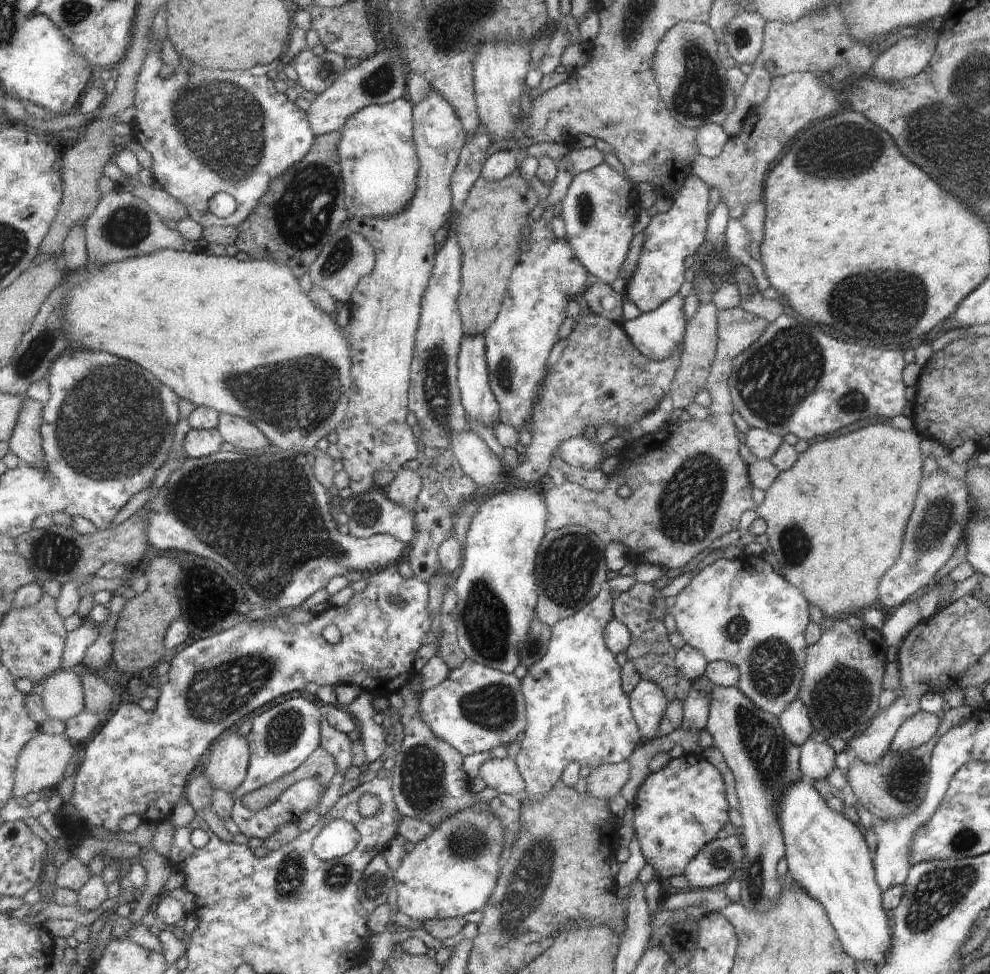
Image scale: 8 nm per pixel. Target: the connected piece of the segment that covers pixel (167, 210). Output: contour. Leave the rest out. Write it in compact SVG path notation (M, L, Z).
M141 183L135 186L135 190L142 200L150 203L158 214L167 220L180 220L192 218L192 212L188 210L186 204L182 204L171 192L164 188L155 188L154 185L144 185Z

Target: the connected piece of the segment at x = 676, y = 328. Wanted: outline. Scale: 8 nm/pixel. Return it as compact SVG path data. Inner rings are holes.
M678 293L673 299L670 299L662 308L651 313L642 313L639 317L627 320L623 327L629 333L639 349L652 360L670 360L676 356L680 348L685 348L686 333L689 322L686 321L686 297Z

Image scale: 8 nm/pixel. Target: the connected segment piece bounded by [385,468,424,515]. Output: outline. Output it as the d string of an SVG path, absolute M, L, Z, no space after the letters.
M419 468L417 470L402 469L398 473L396 482L385 491L388 498L394 500L398 506L408 508L410 512L414 512L416 515L423 488L424 480L422 480Z

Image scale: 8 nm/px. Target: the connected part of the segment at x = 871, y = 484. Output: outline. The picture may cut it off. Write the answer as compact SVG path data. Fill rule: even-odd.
M878 422L864 426L854 432L848 432L843 436L834 436L834 438L826 438L820 442L814 442L805 452L799 453L796 464L790 470L779 472L776 480L765 491L765 499L757 505L756 512L758 517L764 518L767 524L766 534L768 536L768 544L772 547L772 554L779 562L782 571L782 578L785 578L790 584L793 584L802 593L806 602L810 605L818 607L822 616L828 618L841 618L852 615L859 608L869 609L870 606L879 598L878 585L880 578L896 564L896 560L900 558L900 550L902 550L902 536L905 536L906 524L914 503L916 495L920 488L922 480L922 463L924 454L920 450L920 442L923 436L913 428L910 432L902 432L894 426L890 426L888 422Z

